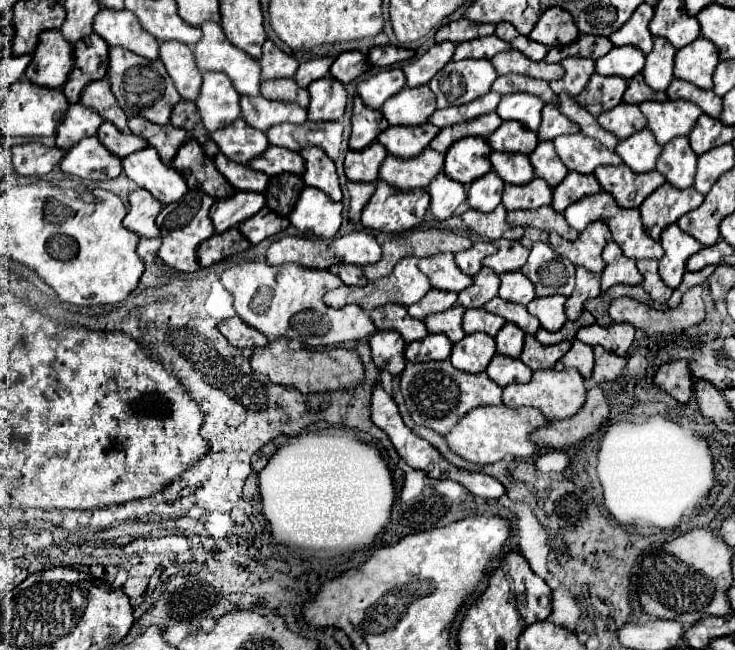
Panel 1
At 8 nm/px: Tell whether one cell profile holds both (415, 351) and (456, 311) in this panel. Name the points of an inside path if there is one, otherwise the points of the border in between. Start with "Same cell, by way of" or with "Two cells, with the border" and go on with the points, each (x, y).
Two cells, with the border (429, 333), (445, 334), (445, 337), (448, 337), (449, 341), (452, 341), (453, 343)

